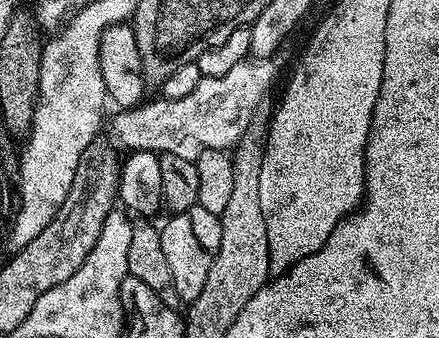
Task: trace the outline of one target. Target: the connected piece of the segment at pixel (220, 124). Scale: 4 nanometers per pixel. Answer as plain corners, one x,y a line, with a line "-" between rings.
249,56
244,58
226,76
217,78
201,78
198,88
194,92
189,92
187,96
178,96
178,100
157,97
157,102
145,101
139,106
121,109
120,114
111,115
106,126
108,138
123,152
133,150
150,150
153,152
163,152
182,156
195,160
204,150
228,150
235,147
243,134
249,133
252,117
256,114
256,109
264,102
264,97
272,90
272,85
276,82
276,61
272,56

